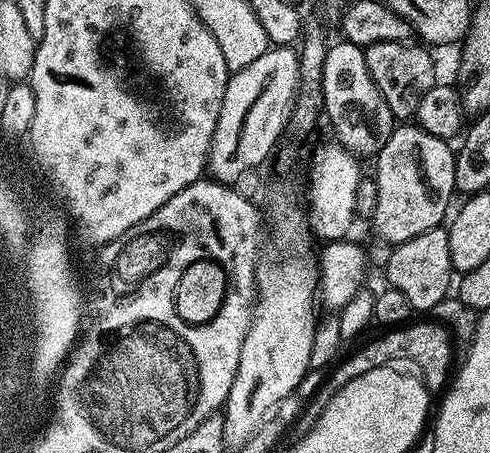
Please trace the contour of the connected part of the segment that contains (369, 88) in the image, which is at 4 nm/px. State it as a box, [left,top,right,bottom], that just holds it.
[322,43,397,158]

